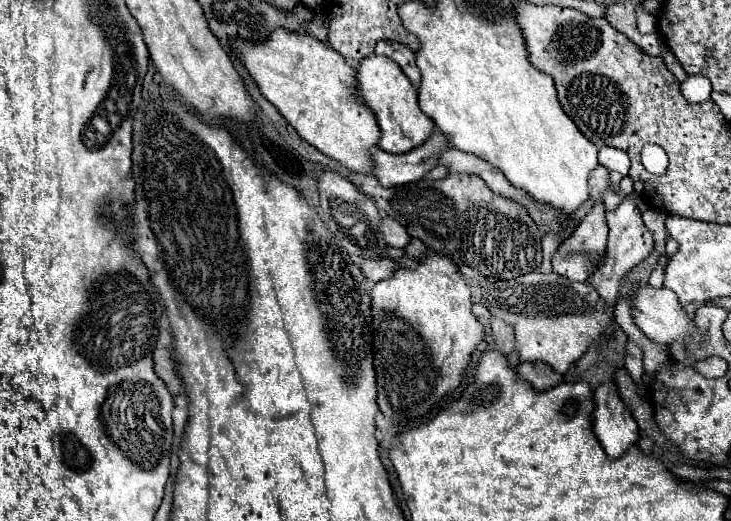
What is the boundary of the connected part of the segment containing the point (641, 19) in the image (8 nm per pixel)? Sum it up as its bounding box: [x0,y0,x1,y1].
[637,4,657,34]

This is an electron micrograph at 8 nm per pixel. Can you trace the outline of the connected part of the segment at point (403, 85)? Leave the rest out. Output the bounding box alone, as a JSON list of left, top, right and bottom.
[357,56,433,154]

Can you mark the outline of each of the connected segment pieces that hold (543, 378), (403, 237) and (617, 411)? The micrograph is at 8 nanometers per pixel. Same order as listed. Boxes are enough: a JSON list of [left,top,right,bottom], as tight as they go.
[[517,364,563,392],[379,216,409,248],[593,384,639,460]]

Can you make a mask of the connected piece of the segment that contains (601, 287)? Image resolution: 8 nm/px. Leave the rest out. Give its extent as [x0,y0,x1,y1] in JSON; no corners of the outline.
[589,192,653,304]

